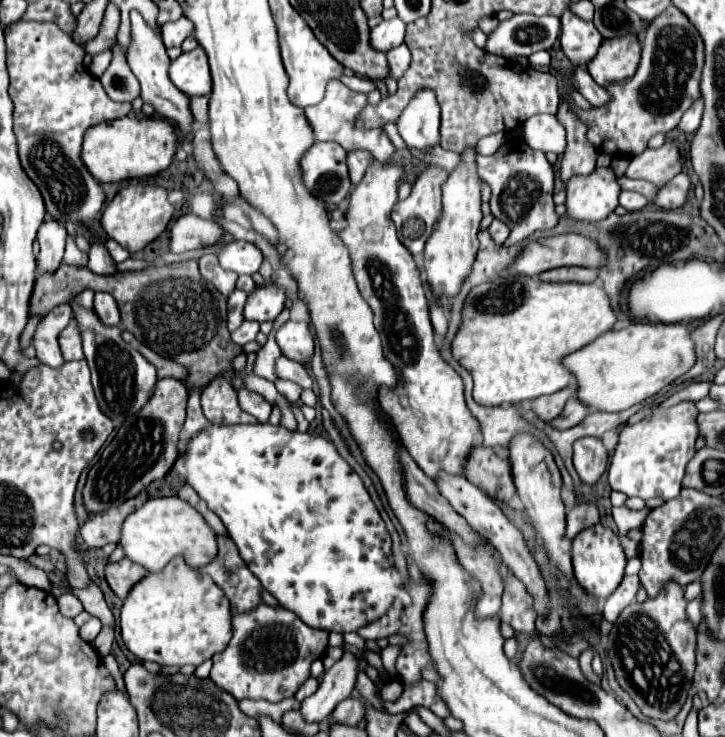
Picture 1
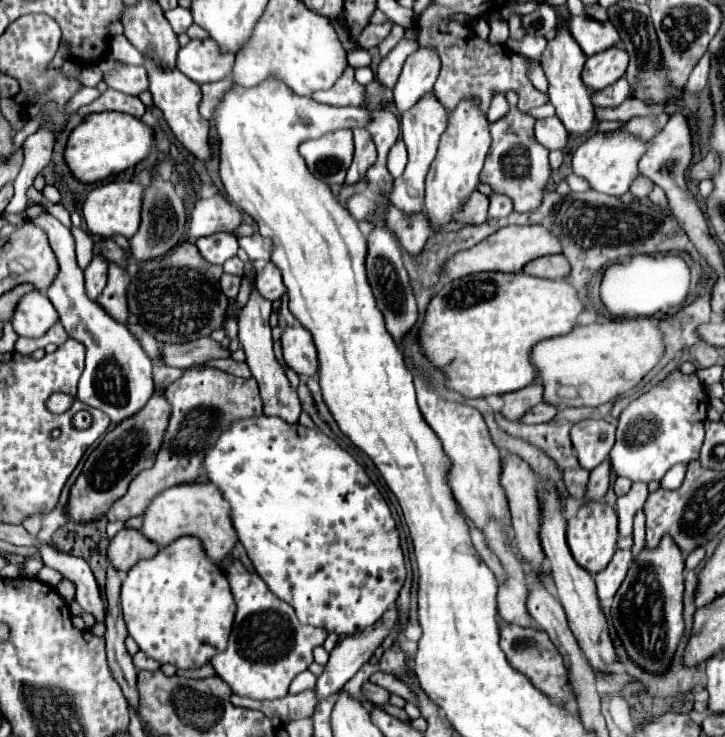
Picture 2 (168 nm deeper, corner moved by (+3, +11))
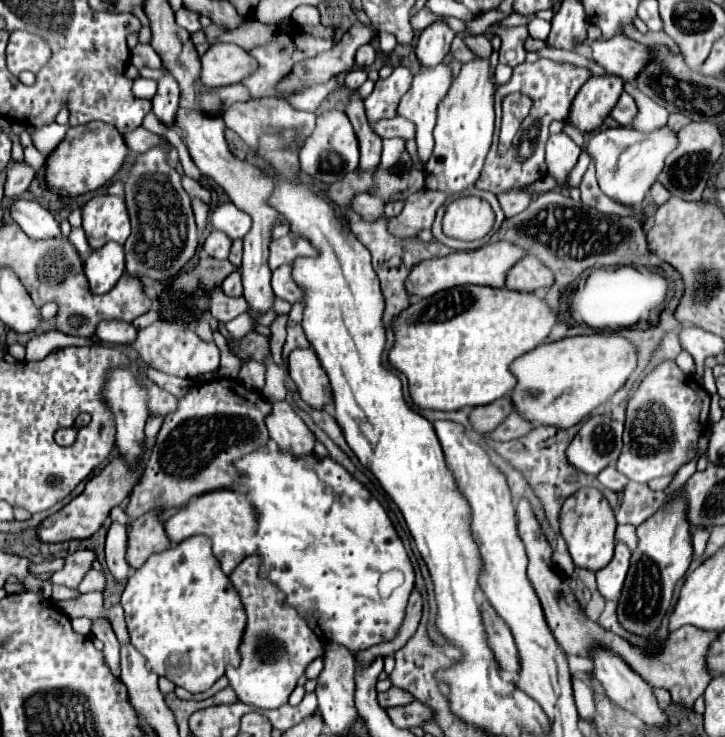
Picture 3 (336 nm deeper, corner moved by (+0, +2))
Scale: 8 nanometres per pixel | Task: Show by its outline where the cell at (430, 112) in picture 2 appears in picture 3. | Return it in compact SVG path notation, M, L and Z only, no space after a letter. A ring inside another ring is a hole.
M442 62L442 66L434 66L434 70L420 70L414 76L410 90L398 104L398 116L410 120L416 126L416 148L418 148L418 162L422 170L426 170L426 162L430 160L432 148L434 148L432 130L436 126L436 110L438 110L438 104L444 100L450 84L452 84L452 78L450 78L450 68L446 62Z

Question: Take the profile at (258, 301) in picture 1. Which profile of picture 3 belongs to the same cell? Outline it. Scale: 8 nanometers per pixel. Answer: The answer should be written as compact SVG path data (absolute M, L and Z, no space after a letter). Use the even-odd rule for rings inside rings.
M280 266L272 272L272 290L276 298L282 298L290 304L302 300L302 290L290 278L290 266Z

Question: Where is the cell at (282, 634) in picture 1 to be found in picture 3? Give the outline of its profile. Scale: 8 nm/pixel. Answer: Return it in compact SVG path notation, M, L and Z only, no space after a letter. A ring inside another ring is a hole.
M252 554L244 558L234 572L230 582L238 590L248 622L240 642L242 662L238 668L226 668L226 678L234 688L240 702L256 708L278 708L288 702L288 696L298 686L298 680L304 676L308 664L324 654L324 642L306 626L304 618L298 618L298 612L282 606L282 592L258 578L258 556Z

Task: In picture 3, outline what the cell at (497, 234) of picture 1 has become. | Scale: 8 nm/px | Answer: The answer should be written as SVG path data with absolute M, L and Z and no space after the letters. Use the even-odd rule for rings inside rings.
M508 192L508 194L498 196L498 202L500 202L506 218L512 218L512 216L520 214L522 210L526 210L530 200L532 200L532 196L526 192Z

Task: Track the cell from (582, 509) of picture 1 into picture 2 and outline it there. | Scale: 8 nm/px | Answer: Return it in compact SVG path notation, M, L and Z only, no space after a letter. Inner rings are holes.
M603 461L601 465L597 465L593 471L591 471L591 477L589 477L589 499L601 499L607 489L609 489L609 473L611 473L611 463L609 461Z

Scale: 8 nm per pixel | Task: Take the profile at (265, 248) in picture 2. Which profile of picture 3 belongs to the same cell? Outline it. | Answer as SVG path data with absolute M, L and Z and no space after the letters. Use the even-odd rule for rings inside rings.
M284 236L280 240L270 242L270 256L268 256L268 266L270 270L276 270L282 264L290 264L298 256L314 256L316 250L310 246L310 242L302 240L292 240L290 236Z

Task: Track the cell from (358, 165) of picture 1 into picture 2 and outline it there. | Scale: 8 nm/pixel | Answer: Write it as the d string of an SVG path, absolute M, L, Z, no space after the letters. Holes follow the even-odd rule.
M355 127L353 137L355 137L355 157L347 171L345 185L353 185L353 183L361 181L365 177L365 171L375 163L375 157L377 157L375 143L371 141L371 135L367 133L367 129Z

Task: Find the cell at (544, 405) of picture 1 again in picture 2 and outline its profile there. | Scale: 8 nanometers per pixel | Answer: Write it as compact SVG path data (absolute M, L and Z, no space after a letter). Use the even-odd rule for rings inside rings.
M539 383L527 385L515 393L505 393L503 395L505 405L501 407L501 415L507 417L509 421L523 417L527 409L535 407L539 401L543 401L543 387Z

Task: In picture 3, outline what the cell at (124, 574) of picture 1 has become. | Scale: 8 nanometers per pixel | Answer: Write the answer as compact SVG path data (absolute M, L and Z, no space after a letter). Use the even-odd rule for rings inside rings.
M144 514L144 518L134 520L128 530L128 566L136 570L150 558L150 554L168 550L170 546L164 526L158 522L158 514Z

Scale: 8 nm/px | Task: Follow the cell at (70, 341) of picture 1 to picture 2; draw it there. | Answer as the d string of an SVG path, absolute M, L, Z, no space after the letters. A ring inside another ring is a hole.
M55 323L55 325L53 325L53 327L43 335L43 347L45 347L47 343L61 345L65 339L67 339L67 333L65 333L63 325L61 325L61 323Z

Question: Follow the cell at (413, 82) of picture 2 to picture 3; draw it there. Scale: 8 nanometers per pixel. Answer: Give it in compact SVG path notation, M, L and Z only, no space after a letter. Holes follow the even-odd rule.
M442 22L424 28L420 34L420 40L416 44L418 62L424 68L430 68L430 66L444 62L450 54L450 44L452 44L454 36L456 34Z

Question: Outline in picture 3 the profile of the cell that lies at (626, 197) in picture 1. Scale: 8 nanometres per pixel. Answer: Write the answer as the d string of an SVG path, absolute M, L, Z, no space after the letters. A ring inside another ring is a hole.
M658 182L650 188L650 192L648 192L648 194L650 194L650 198L654 200L654 204L656 204L656 206L662 206L662 204L670 198L670 194L666 194L666 188L662 188L662 184L658 184Z

